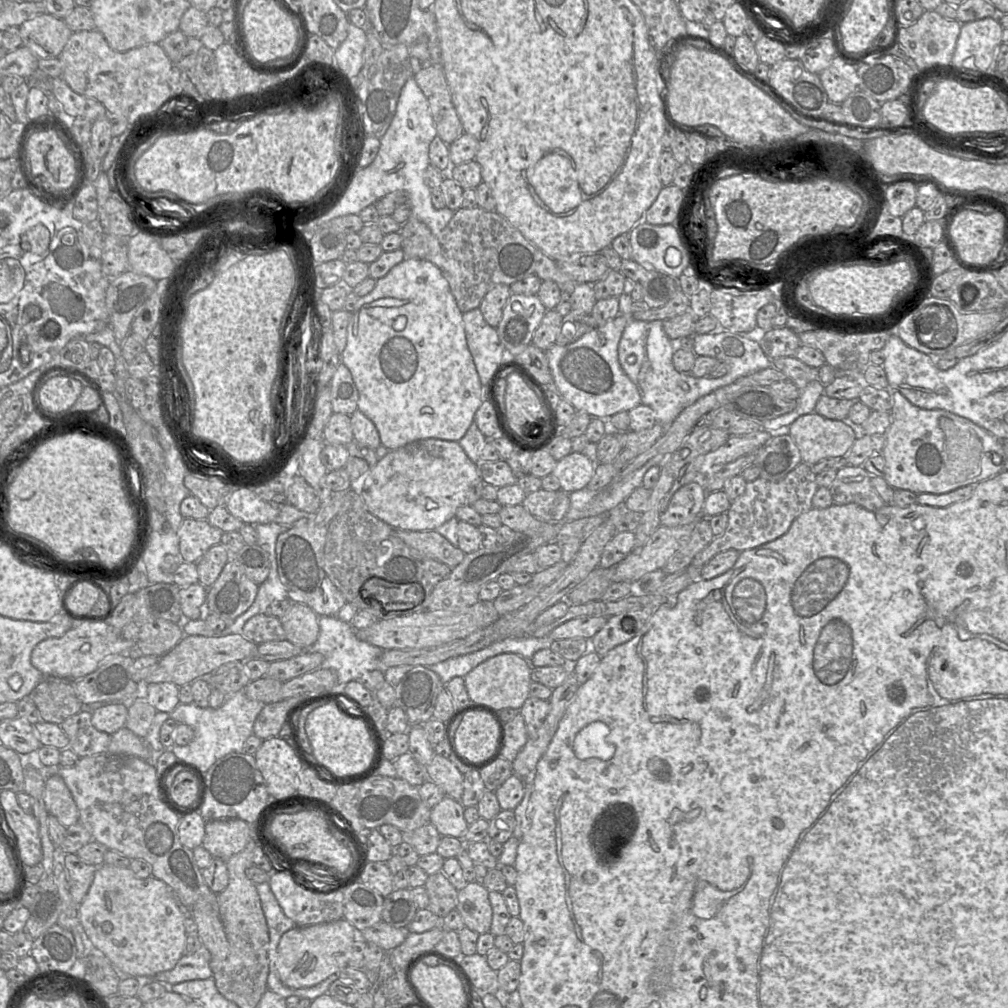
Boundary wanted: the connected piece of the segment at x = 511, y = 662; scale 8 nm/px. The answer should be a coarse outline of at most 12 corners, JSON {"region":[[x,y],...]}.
{"region":[[487,659],[464,676],[470,703],[520,710],[531,663]]}

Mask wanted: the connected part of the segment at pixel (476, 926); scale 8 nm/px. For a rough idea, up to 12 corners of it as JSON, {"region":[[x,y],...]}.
{"region":[[473,881],[458,890],[456,910],[465,927],[490,932],[489,891]]}

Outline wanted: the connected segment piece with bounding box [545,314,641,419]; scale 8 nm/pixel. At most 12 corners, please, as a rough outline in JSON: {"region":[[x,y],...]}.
{"region":[[619,314],[545,351],[557,391],[608,419],[641,404]]}

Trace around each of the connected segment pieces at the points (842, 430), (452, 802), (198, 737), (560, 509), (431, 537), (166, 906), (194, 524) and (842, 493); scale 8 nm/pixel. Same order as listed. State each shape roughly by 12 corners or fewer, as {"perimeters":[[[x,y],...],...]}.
{"perimeters":[[[816,412],[788,428],[802,462],[845,457],[858,437],[848,420]],[[445,796],[431,809],[441,837],[462,839],[469,826],[460,801]],[[245,688],[218,709],[179,704],[170,718],[191,726],[177,758],[204,774],[243,753],[264,703]],[[540,489],[526,495],[526,510],[545,523],[563,523],[569,494]],[[396,530],[408,547],[451,570],[465,556],[436,531]],[[97,867],[78,906],[91,948],[151,980],[184,955],[178,899]],[[184,518],[182,560],[197,563],[223,533],[207,519]],[[862,466],[839,469],[829,487],[833,504],[870,511],[885,502]]]}

